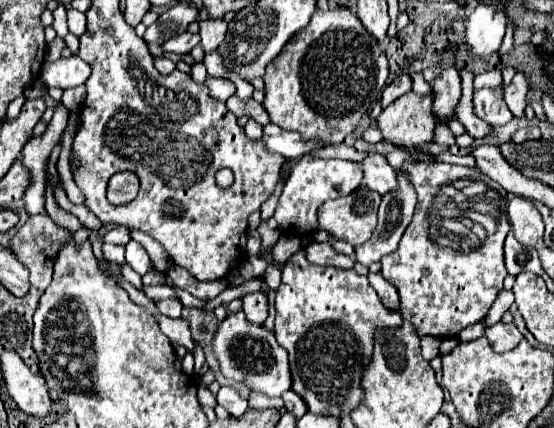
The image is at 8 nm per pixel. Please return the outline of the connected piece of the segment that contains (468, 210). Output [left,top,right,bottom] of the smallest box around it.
[381,160,509,338]

